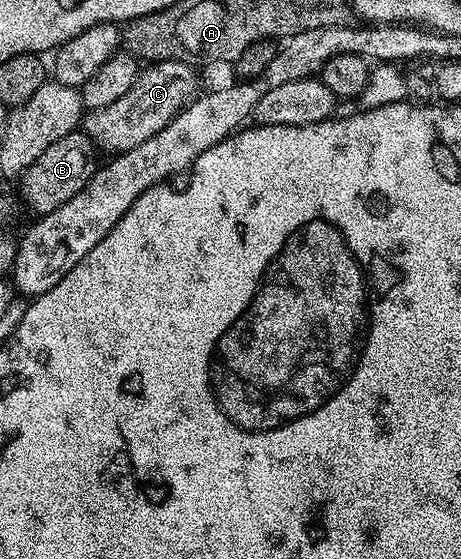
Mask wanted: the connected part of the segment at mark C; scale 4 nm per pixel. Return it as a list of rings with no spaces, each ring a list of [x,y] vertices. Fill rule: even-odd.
[[[154,62],[138,73],[127,96],[119,96],[115,104],[88,111],[83,118],[83,132],[93,141],[98,151],[110,150],[110,155],[123,154],[150,140],[169,122],[173,121],[192,102],[197,90],[197,73],[186,62]]]

